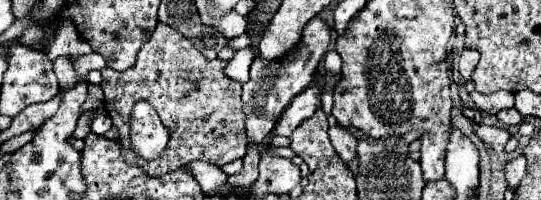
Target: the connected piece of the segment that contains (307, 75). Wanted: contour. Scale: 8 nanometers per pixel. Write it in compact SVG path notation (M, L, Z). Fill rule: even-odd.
M313 18L303 32L303 40L299 42L299 46L295 48L295 52L291 52L287 58L267 64L261 62L261 58L257 58L251 66L251 80L243 84L243 104L245 104L245 114L247 114L247 140L249 144L261 144L273 130L275 122L279 120L279 116L283 114L283 110L289 106L289 102L301 94L301 90L305 90L311 82L313 82L313 74L319 66L319 58L323 58L327 54L331 42L331 28L321 20L321 18Z

